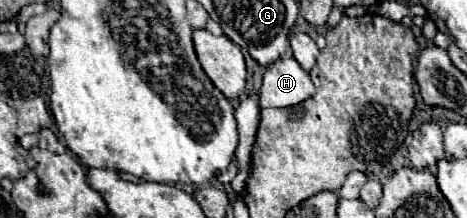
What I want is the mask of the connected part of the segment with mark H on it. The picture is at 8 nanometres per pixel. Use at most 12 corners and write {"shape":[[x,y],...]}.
{"shape":[[294,57],[274,61],[260,107],[292,107],[314,95]]}

